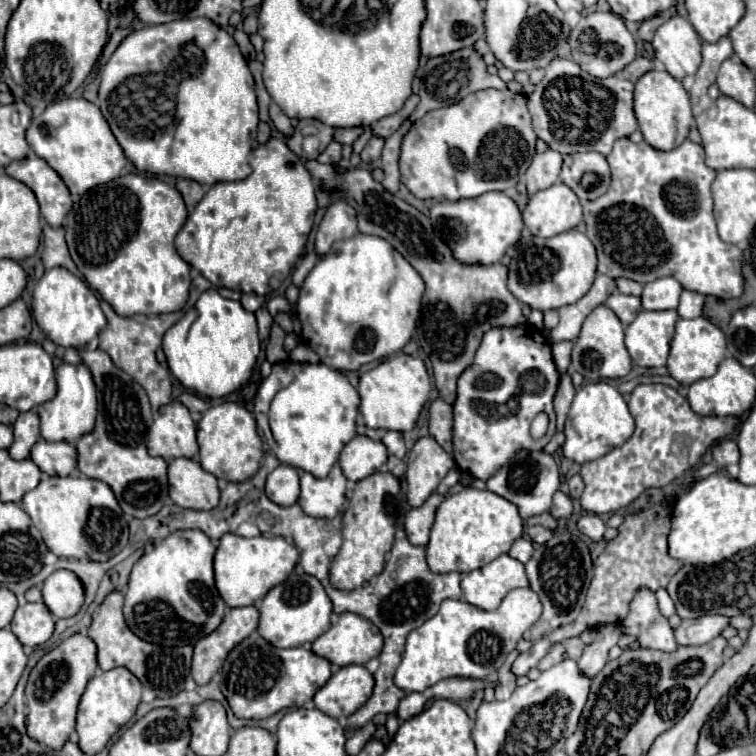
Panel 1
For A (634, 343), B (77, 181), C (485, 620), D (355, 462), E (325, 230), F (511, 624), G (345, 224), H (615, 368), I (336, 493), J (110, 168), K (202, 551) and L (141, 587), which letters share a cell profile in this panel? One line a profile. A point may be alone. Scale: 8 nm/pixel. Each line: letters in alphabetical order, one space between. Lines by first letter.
A
B J
C F
D
E G
H
I
K L

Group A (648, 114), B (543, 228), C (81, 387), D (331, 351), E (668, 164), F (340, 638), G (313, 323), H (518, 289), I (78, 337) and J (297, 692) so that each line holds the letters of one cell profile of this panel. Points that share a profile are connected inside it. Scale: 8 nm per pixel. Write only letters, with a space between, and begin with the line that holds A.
A
B
C
D G
E
F
H
I
J

